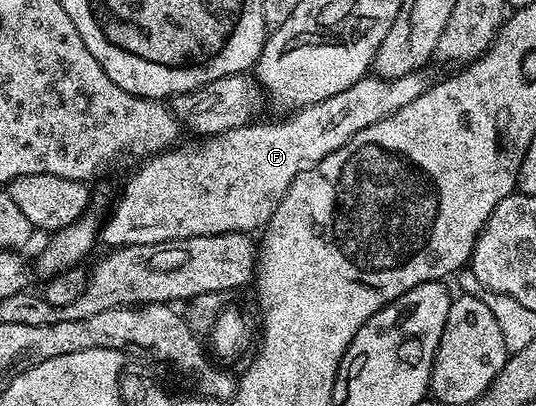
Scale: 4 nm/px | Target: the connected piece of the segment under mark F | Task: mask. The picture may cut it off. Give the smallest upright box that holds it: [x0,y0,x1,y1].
[101,72,428,248]

